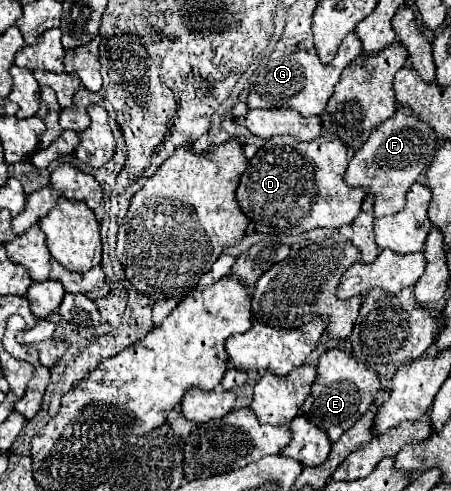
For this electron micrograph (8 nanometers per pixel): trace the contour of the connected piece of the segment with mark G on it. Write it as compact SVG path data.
M350 32L340 48L332 64L322 64L316 52L294 52L294 54L282 54L280 50L272 52L264 60L260 60L260 66L256 68L256 84L250 90L248 96L248 108L296 108L302 112L302 116L316 116L322 114L326 108L326 102L334 94L334 86L340 80L342 70L362 52L362 42L354 32Z

